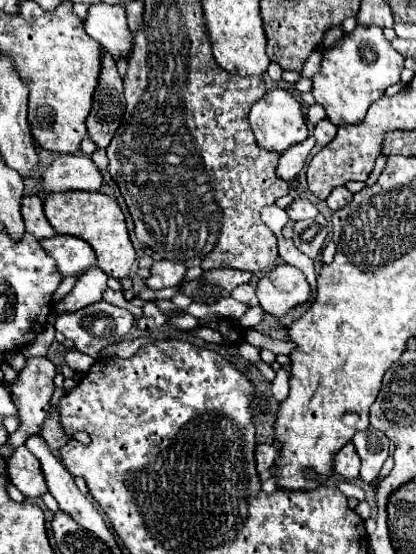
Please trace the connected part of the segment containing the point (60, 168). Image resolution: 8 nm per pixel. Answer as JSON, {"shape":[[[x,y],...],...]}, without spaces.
{"shape":[[[58,155],[42,173],[44,191],[98,191],[102,175],[86,155]]]}

